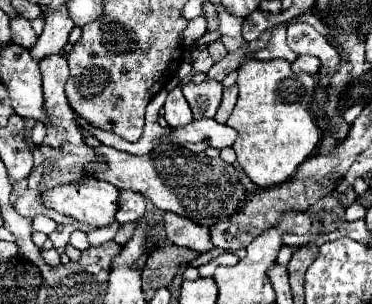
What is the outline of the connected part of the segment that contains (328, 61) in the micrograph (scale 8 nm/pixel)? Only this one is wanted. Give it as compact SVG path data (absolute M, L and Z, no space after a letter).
M292 22L288 26L288 46L296 54L312 54L322 60L322 76L320 80L330 80L332 74L340 66L338 52L328 44L328 40L316 32L310 24L304 22Z

